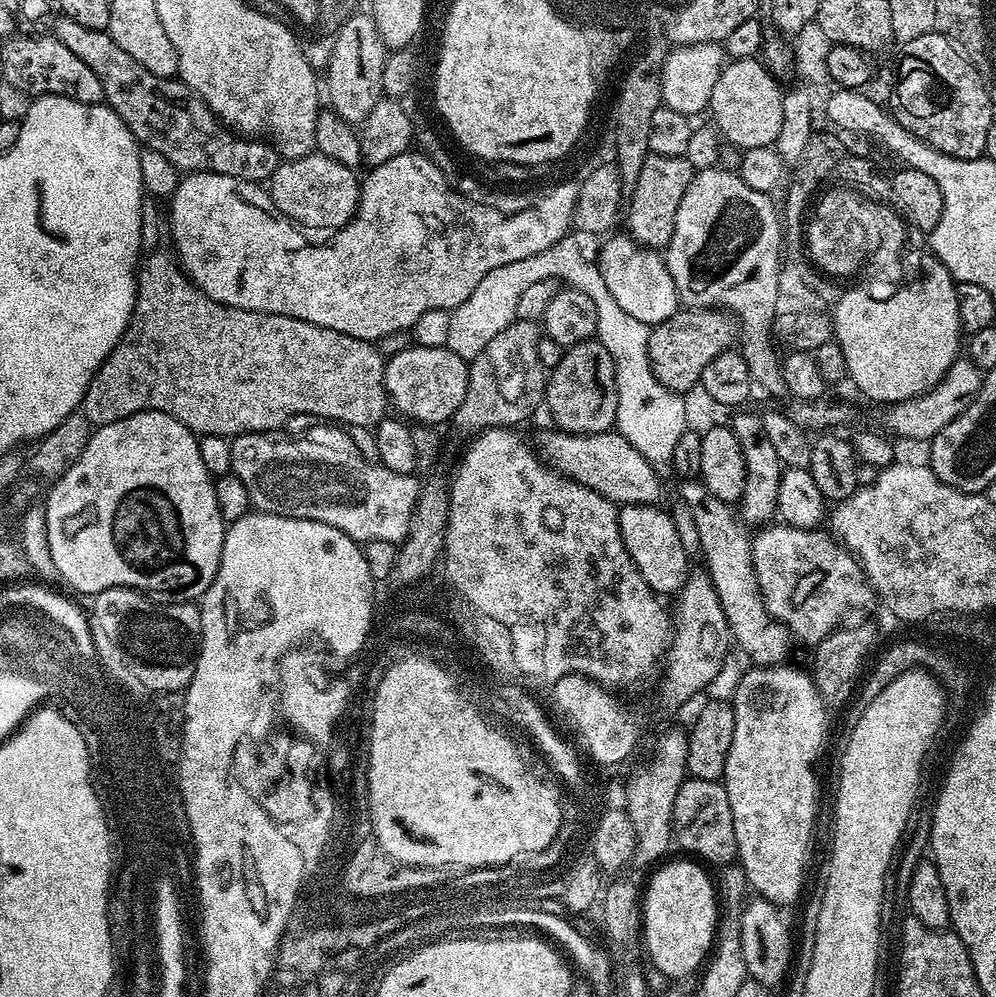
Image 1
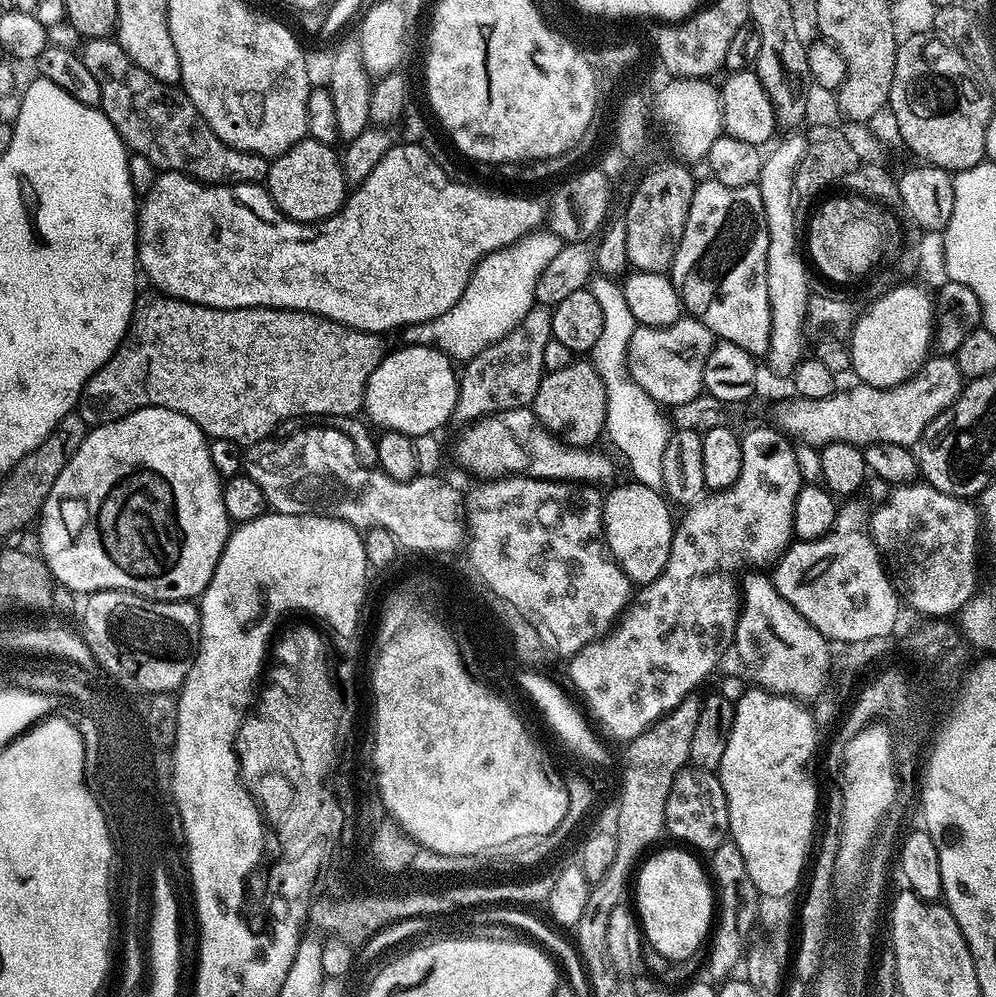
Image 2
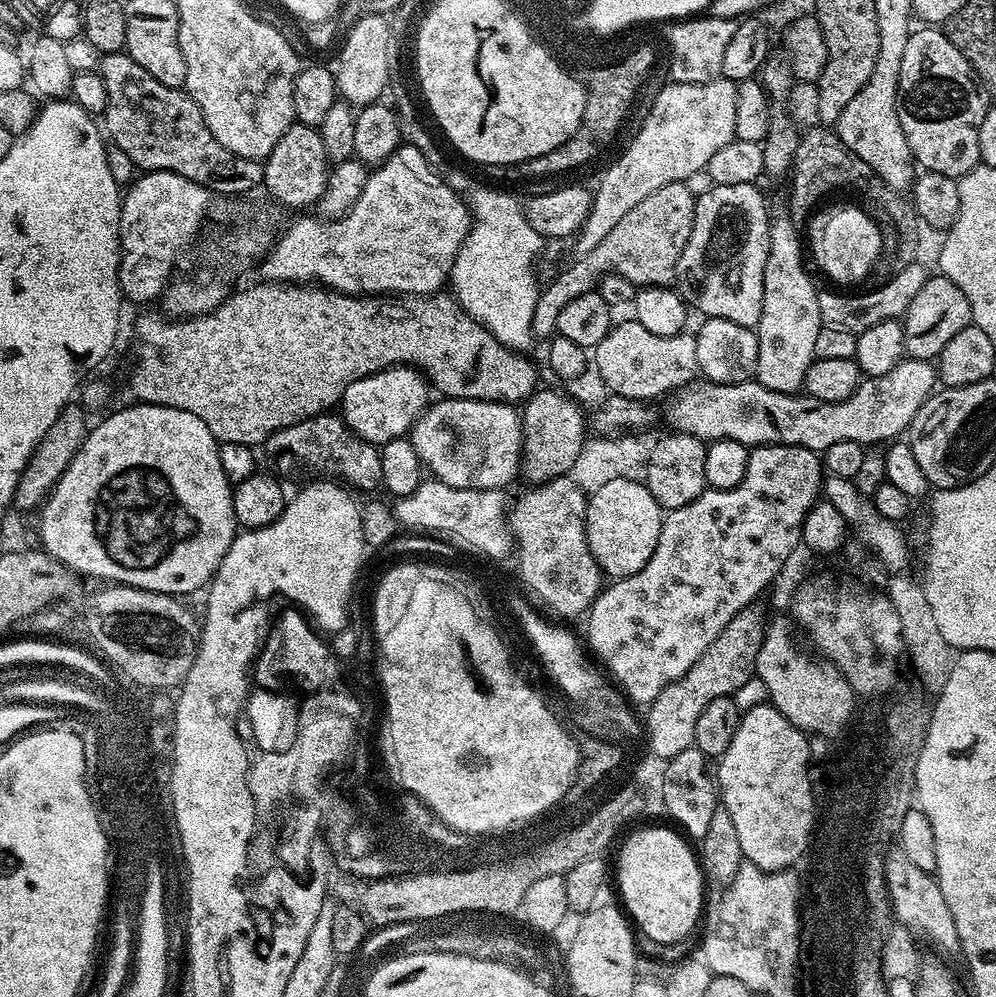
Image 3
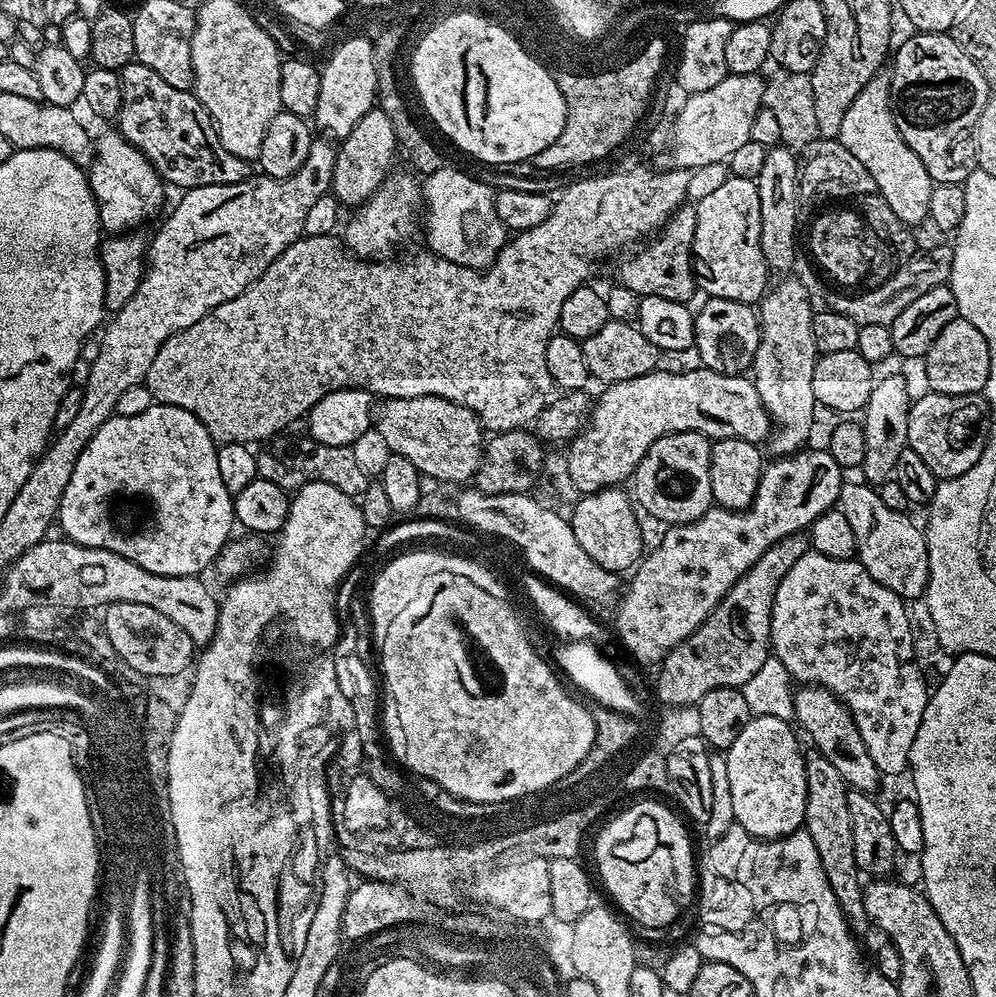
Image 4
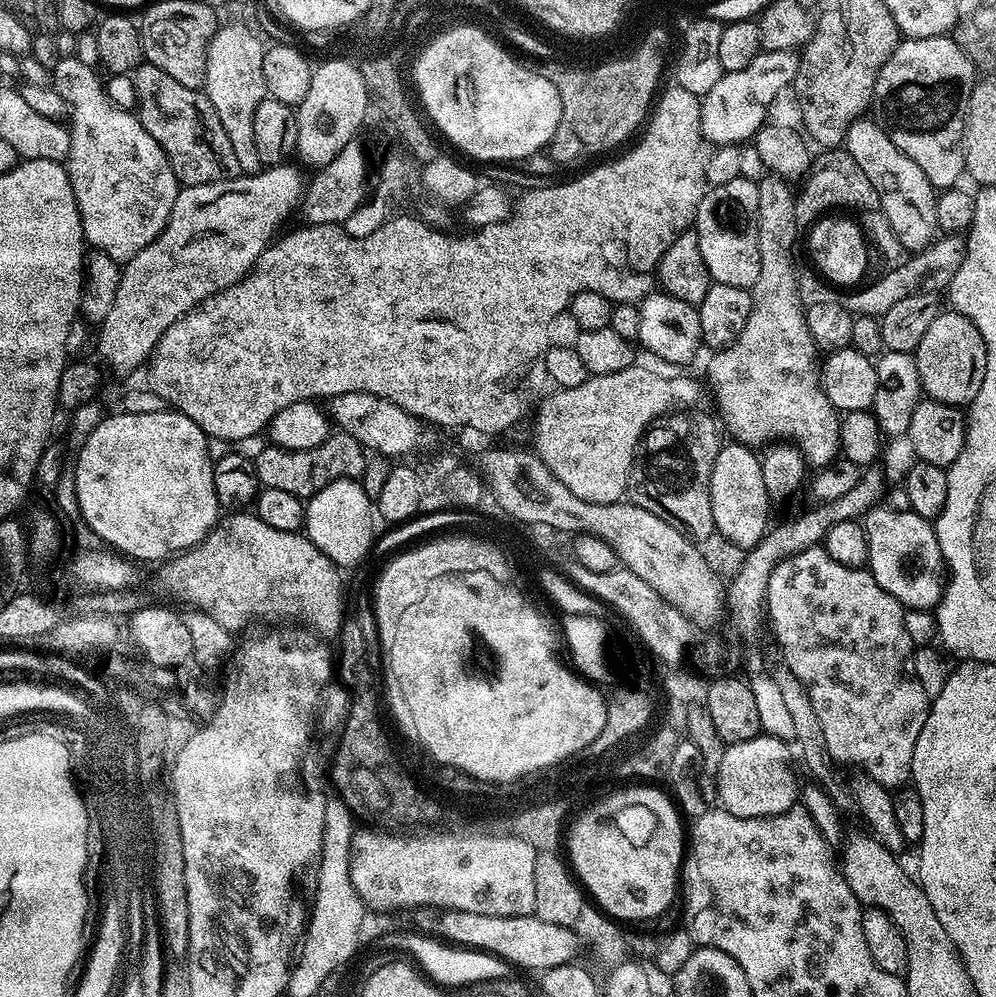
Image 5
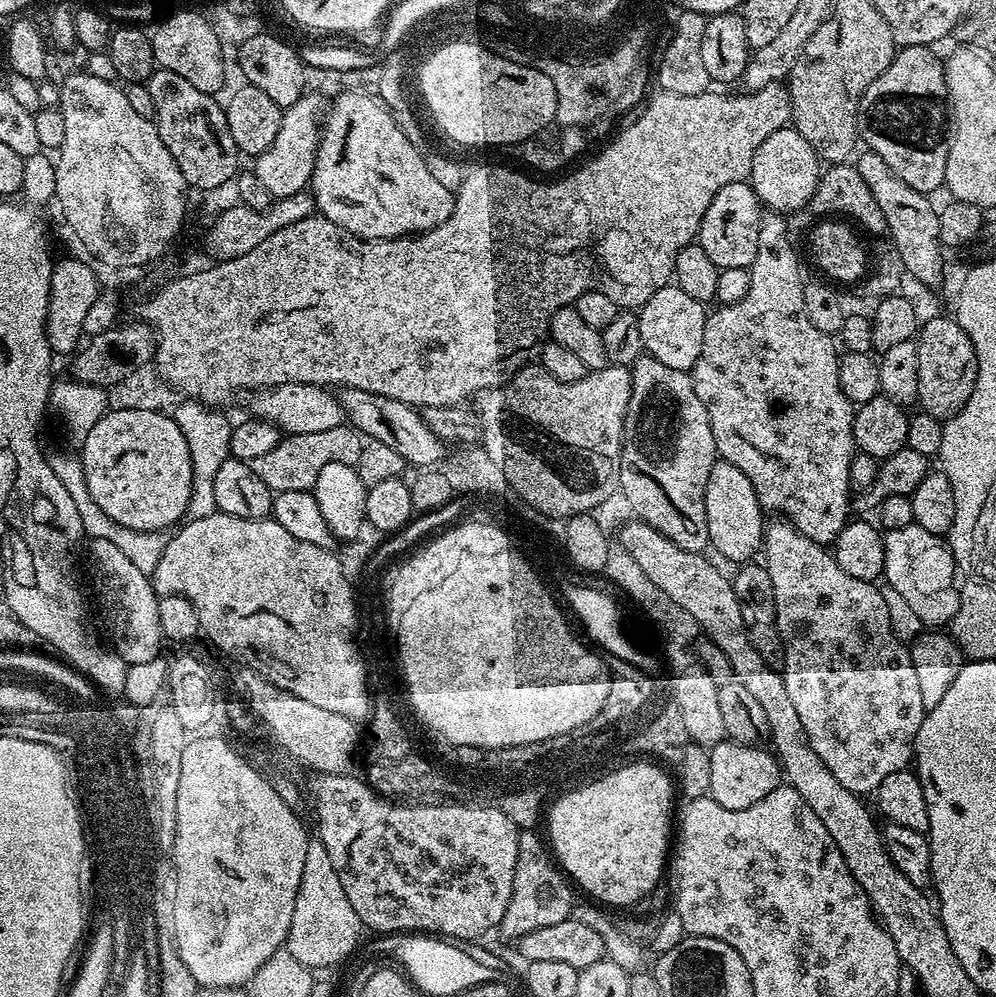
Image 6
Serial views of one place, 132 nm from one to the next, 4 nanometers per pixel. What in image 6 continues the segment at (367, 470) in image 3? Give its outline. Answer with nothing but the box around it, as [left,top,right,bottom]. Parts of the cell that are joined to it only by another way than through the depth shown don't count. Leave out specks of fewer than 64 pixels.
[250,423,365,494]

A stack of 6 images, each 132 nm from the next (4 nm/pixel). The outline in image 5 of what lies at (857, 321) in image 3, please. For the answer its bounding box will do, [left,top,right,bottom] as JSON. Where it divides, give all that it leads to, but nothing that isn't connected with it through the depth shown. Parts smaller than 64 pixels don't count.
[842,233,968,316]

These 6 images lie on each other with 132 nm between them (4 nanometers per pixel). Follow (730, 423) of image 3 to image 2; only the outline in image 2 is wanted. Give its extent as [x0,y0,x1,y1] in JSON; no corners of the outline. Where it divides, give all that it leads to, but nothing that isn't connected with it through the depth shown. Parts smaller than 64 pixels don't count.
[771,354,962,450]

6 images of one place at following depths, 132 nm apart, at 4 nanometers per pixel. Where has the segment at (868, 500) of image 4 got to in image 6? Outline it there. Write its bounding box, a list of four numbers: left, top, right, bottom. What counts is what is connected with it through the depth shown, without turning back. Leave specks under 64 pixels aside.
[883,523,960,628]

